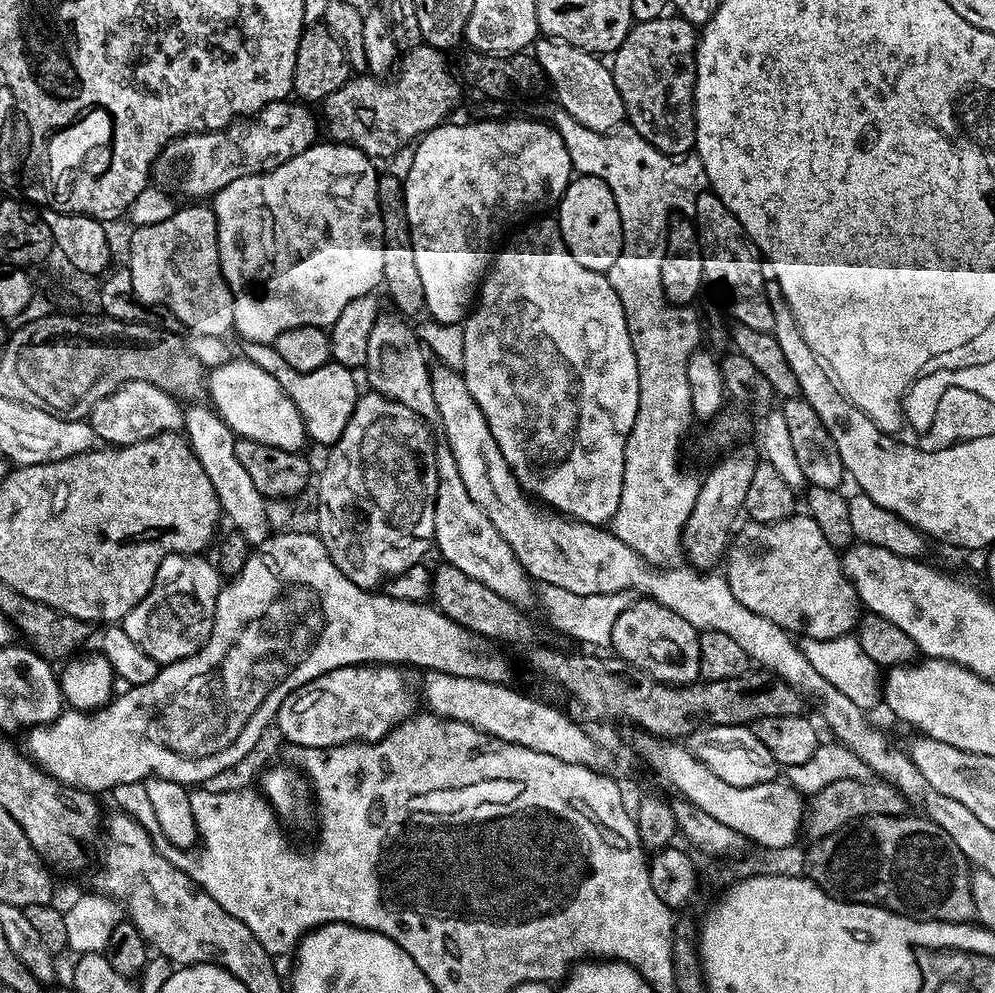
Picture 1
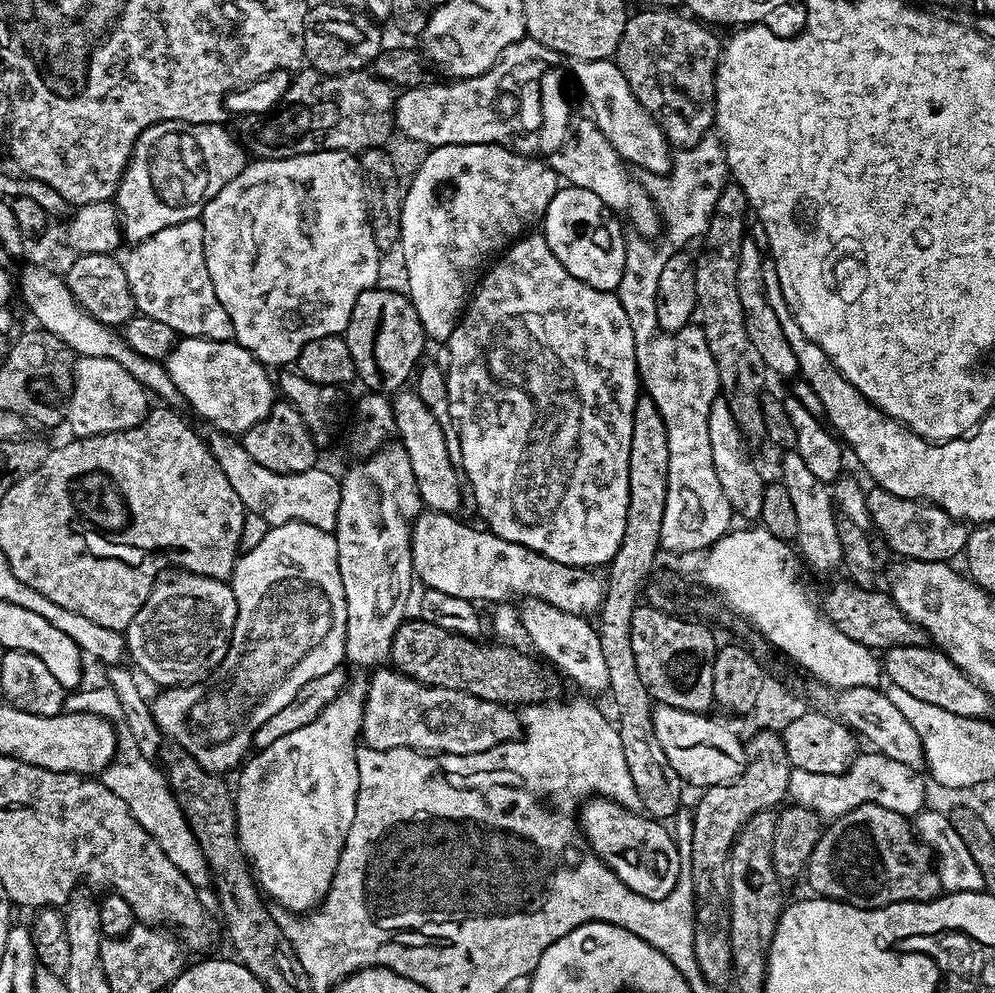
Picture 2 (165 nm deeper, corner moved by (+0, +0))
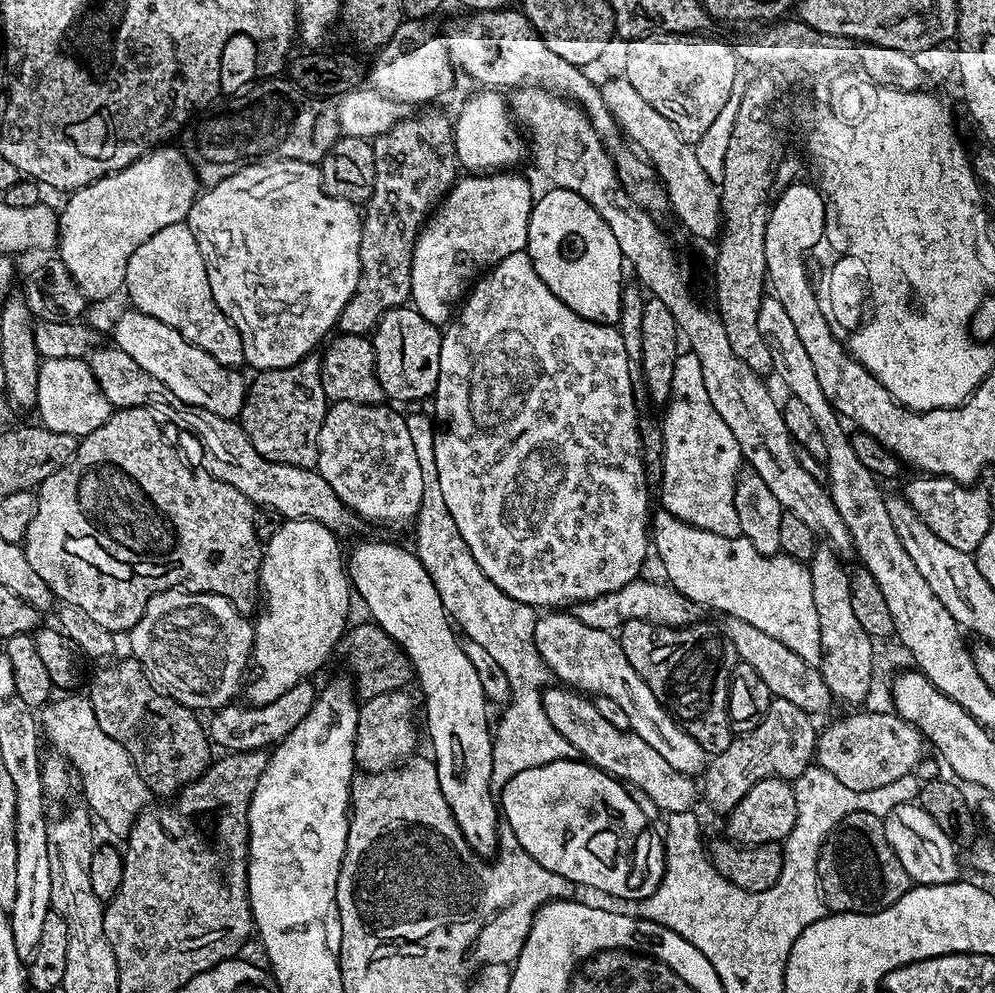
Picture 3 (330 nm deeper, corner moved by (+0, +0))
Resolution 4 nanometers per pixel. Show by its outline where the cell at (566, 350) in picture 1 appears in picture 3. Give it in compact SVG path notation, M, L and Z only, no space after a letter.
M527 251L510 254L510 258L502 258L502 262L498 262L495 268L487 274L481 275L463 301L458 315L443 329L440 338L438 386L434 393L434 401L436 400L434 459L438 466L439 485L442 486L444 502L447 509L450 510L452 518L454 518L455 525L458 526L463 541L470 548L470 554L474 554L474 562L478 562L478 566L482 566L482 574L486 574L486 578L490 578L490 582L494 582L494 586L498 586L498 590L502 590L510 598L514 598L523 604L531 604L537 610L556 610L561 606L568 606L564 604L575 606L584 600L593 600L599 596L622 590L622 586L626 586L631 580L637 579L643 573L640 571L644 568L644 559L647 558L648 552L650 556L650 512L648 516L648 484L644 481L646 460L642 455L640 446L640 425L638 415L636 416L636 396L632 392L635 392L634 385L630 382L626 346L622 346L622 334L619 327L610 324L595 324L578 314L574 314L574 310L570 310L570 306L566 306L566 302L559 300L550 290L550 286L546 286L546 282L542 282L542 278L538 278Z

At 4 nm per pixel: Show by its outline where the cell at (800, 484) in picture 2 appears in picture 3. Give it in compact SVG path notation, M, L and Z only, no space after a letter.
M827 546L817 547L812 556L808 573L812 579L812 593L814 594L814 610L818 610L818 630L820 631L820 662L819 669L826 686L833 697L844 704L863 705L867 690L870 687L873 637L862 630L858 617L854 615L854 606L850 603L850 574L844 570L841 557L837 556Z

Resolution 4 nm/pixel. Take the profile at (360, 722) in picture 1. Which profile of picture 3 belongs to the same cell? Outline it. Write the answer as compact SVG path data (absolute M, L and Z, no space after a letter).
M305 682L296 684L282 698L274 698L274 702L262 704L259 706L247 706L248 708L239 708L239 703L233 702L226 704L222 708L215 709L211 713L212 721L207 721L206 731L210 737L211 743L217 749L233 752L259 752L261 750L271 749L280 743L310 714L312 702L314 699L314 688L312 692L311 683Z

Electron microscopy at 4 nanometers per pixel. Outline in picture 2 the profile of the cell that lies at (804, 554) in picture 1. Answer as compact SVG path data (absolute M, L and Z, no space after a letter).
M843 582L836 584L824 596L822 611L835 624L846 638L858 642L873 650L887 650L894 646L925 646L930 637L923 632L898 606L884 590L859 588L857 584Z

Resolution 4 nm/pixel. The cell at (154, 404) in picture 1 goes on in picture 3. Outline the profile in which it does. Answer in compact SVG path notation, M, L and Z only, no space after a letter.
M54 358L41 363L35 411L40 412L39 423L50 431L83 438L107 422L114 409L94 378L87 359Z

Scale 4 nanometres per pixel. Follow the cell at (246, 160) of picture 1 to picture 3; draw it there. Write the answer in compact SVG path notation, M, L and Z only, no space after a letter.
M156 146L144 153L143 156L137 158L133 164L127 164L122 170L112 172L108 176L98 178L94 183L87 184L85 188L77 188L75 192L67 197L68 205L65 206L64 212L58 216L58 259L65 264L66 270L72 275L77 287L84 292L89 301L104 300L107 296L112 296L116 291L124 288L124 279L126 278L126 266L130 262L130 258L134 254L134 250L138 250L138 246L142 246L142 242L146 242L150 238L154 238L154 234L158 234L158 230L166 230L166 226L174 226L175 224L183 224L188 219L188 211L194 206L198 193L201 191L202 185L197 179L196 170L192 167L192 163L188 160L188 153L176 148L164 148L168 146Z

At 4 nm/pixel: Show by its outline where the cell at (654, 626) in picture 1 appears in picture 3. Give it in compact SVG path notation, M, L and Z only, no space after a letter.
M627 620L618 639L630 666L654 690L661 706L680 721L686 734L708 753L726 750L734 738L728 719L728 687L738 657L734 646L719 627L697 622L686 628L667 628L648 620Z

